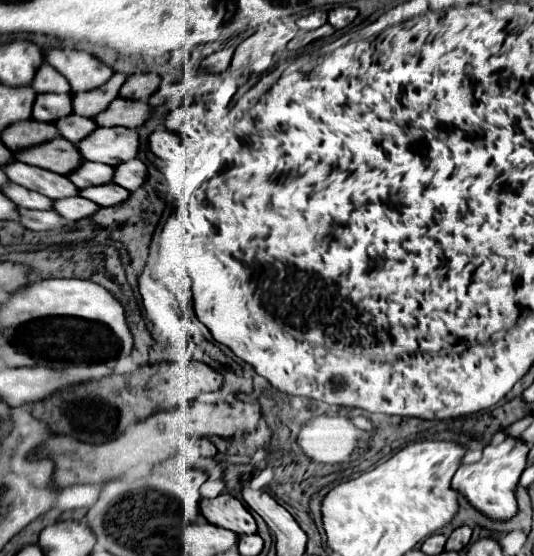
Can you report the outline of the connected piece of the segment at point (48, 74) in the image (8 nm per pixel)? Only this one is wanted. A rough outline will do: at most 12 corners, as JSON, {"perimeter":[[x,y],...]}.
{"perimeter":[[41,64],[31,82],[37,94],[69,92],[69,82],[53,66]]}

